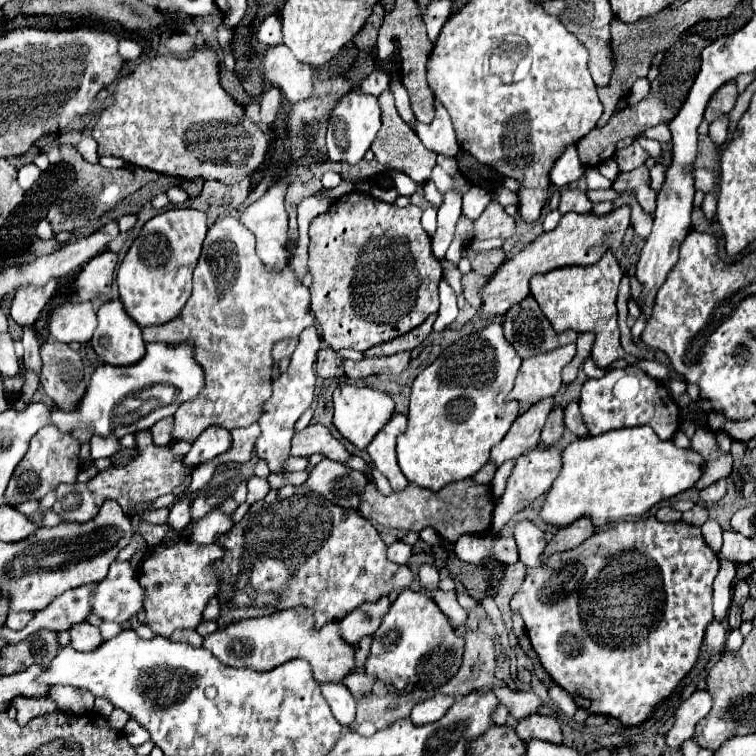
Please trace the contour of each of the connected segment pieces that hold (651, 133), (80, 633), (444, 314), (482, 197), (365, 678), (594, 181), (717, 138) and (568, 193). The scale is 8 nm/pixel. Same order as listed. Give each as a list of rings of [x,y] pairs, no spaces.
[[[668,124],[654,126],[652,130],[646,130],[644,134],[646,134],[648,138],[654,138],[654,140],[658,140],[660,144],[664,144],[664,142],[670,142],[670,138],[672,138],[672,134],[670,134],[670,130],[668,130]]]
[[[82,622],[80,626],[74,626],[70,630],[70,636],[72,636],[72,642],[70,646],[80,650],[80,652],[92,652],[92,650],[98,650],[102,644],[104,644],[104,638],[100,634],[100,628],[96,626],[90,626],[88,622]]]
[[[446,280],[440,282],[440,310],[438,310],[438,318],[434,322],[434,330],[442,332],[448,324],[454,322],[458,314],[458,306],[456,306],[456,294],[450,288],[450,284]]]
[[[472,186],[466,194],[464,194],[464,204],[462,204],[462,214],[470,220],[480,218],[480,214],[486,210],[486,206],[490,204],[492,196],[488,190],[480,188],[480,186]]]
[[[352,674],[348,676],[348,680],[344,680],[346,688],[352,692],[352,694],[358,694],[358,696],[364,696],[364,694],[372,694],[372,686],[376,684],[376,680],[368,674]]]
[[[586,168],[586,182],[590,190],[601,190],[612,187],[612,180],[608,180],[598,172],[598,168]]]
[[[728,116],[718,118],[716,122],[710,124],[710,138],[714,140],[714,144],[720,146],[726,140],[726,136],[728,136]]]
[[[562,190],[562,200],[560,200],[560,214],[568,212],[592,212],[592,202],[588,200],[586,192],[582,190]]]

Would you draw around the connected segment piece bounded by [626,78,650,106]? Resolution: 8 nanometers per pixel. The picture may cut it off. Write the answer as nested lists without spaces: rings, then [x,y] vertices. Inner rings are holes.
[[[640,78],[640,82],[636,82],[636,84],[632,86],[632,90],[630,90],[630,94],[628,94],[626,102],[628,102],[630,106],[638,104],[638,102],[648,94],[648,90],[650,90],[650,82],[648,82],[646,78]]]

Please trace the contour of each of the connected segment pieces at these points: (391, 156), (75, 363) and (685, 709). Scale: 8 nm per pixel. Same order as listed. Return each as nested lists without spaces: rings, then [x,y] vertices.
[[[390,90],[380,94],[378,104],[380,104],[380,110],[382,110],[382,128],[376,136],[376,140],[372,142],[372,152],[374,152],[376,160],[382,162],[382,164],[388,164],[392,168],[402,170],[414,182],[430,180],[432,168],[436,166],[436,154],[432,150],[426,150],[424,144],[420,142],[420,138],[416,136],[416,132],[410,130],[410,126],[400,118],[400,114],[396,112],[396,106],[394,106],[394,94]]]
[[[48,340],[42,348],[44,370],[40,376],[44,392],[60,406],[60,408],[76,408],[80,398],[86,392],[84,380],[84,364],[78,352],[74,352],[68,344]]]
[[[694,692],[688,700],[680,704],[680,708],[674,712],[674,726],[666,732],[666,746],[678,748],[684,740],[692,738],[694,726],[700,718],[704,718],[712,706],[710,694],[704,692]]]

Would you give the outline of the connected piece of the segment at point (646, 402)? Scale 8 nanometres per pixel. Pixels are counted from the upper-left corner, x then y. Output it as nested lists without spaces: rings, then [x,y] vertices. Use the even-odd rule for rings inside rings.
[[[628,366],[624,370],[608,370],[602,378],[598,380],[586,380],[586,384],[582,386],[582,396],[580,396],[580,410],[584,416],[584,422],[590,430],[592,436],[610,432],[610,430],[618,430],[618,428],[630,428],[630,426],[644,426],[650,424],[654,428],[654,432],[662,438],[662,440],[670,440],[676,430],[678,430],[678,420],[680,420],[680,408],[674,402],[672,394],[668,392],[668,388],[648,376],[644,370],[640,370],[638,366]],[[624,376],[636,376],[638,378],[638,392],[634,398],[630,398],[628,402],[620,402],[614,398],[614,386],[616,382]]]

